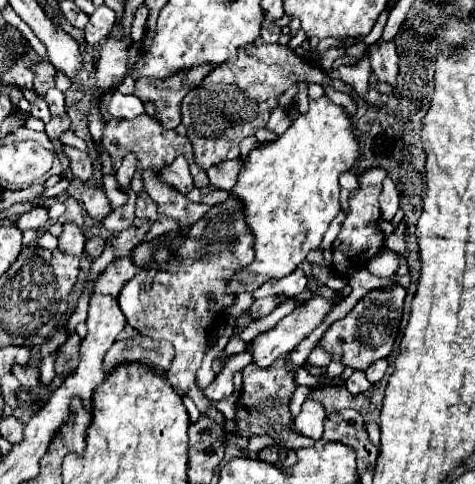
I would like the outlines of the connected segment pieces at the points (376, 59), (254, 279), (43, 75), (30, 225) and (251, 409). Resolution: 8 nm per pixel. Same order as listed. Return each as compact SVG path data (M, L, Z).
M375 42L371 46L371 66L377 82L387 82L391 88L397 86L397 50L393 42Z
M323 94L317 100L309 100L309 110L299 112L297 104L289 106L291 126L273 142L261 142L257 148L249 152L245 168L239 174L233 196L243 200L245 204L245 220L249 220L249 228L255 234L255 260L249 268L237 272L233 282L229 284L229 292L253 292L269 278L289 276L311 250L319 248L325 230L331 220L341 212L339 204L339 176L349 172L359 158L359 142L355 136L355 122L351 120L345 106L339 106Z
M49 62L37 64L37 68L35 68L35 80L33 80L35 88L33 90L39 96L45 96L47 90L55 86L55 76L57 76L57 70L55 70L53 64L49 64Z
M33 208L31 212L25 212L15 224L21 232L25 232L25 230L43 230L47 222L49 222L47 208Z
M285 354L285 356L279 356L267 368L261 368L257 364L249 364L243 368L243 390L241 390L241 396L237 402L237 414L235 414L237 432L231 436L229 444L235 444L241 450L247 450L251 436L271 436L273 440L281 444L281 448L287 454L301 446L315 446L317 440L293 430L295 418L289 412L289 404L291 404L293 392L297 390L297 382L295 382L295 370L289 370L287 362L289 362L289 356Z

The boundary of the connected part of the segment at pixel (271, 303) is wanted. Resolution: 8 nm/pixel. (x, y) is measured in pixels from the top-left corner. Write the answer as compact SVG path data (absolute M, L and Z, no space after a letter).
M265 296L265 298L257 298L257 300L253 302L253 306L249 308L249 312L251 312L255 318L263 318L263 316L271 314L271 312L277 308L277 304L279 304L277 296Z

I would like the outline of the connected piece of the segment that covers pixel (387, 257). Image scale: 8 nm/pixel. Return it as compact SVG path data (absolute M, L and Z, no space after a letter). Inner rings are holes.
M383 248L377 256L373 256L373 258L367 262L367 268L369 268L369 272L373 272L375 276L389 278L389 276L393 276L395 270L397 270L397 256L395 256L391 250Z

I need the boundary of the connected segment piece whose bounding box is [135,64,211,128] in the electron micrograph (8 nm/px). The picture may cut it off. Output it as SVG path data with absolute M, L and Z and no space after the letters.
M199 64L199 66L193 66L193 68L187 68L187 70L179 70L175 72L173 76L165 78L165 80L159 80L159 78L139 78L135 82L135 96L139 96L143 102L147 100L153 100L155 106L157 106L157 118L159 122L165 126L165 128L175 128L177 124L181 123L180 107L183 101L183 96L197 88L201 84L201 80L211 72L211 66L209 64Z

